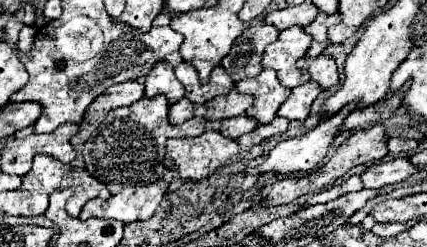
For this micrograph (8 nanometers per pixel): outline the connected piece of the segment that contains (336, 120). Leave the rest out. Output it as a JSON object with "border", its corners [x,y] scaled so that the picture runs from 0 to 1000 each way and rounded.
{"border":[[[834,413],[806,429],[796,453],[778,462],[778,470],[763,478],[763,486],[754,486],[754,494],[749,494],[735,526],[726,526],[721,543],[698,551],[698,559],[684,559],[684,567],[665,567],[665,575],[646,583],[646,591],[637,599],[637,615],[628,623],[628,640],[623,640],[618,664],[609,664],[609,672],[600,672],[600,680],[585,680],[585,672],[581,672],[581,680],[571,688],[571,704],[595,704],[595,713],[604,713],[604,704],[618,704],[618,696],[642,696],[642,704],[674,713],[674,704],[693,704],[693,696],[726,696],[731,680],[740,680],[740,664],[754,656],[754,640],[759,640],[763,615],[768,615],[768,591],[773,591],[778,567],[782,567],[782,543],[796,526],[806,478],[810,478],[829,437],[834,437]]]}

